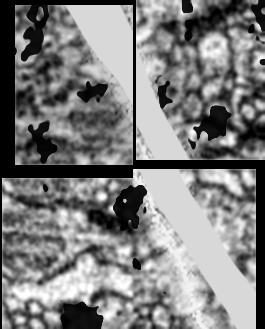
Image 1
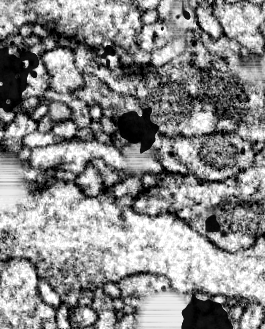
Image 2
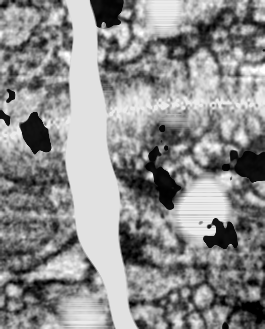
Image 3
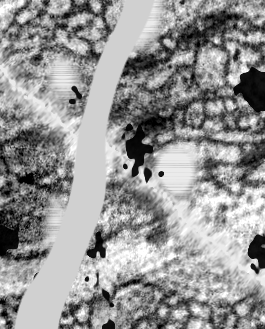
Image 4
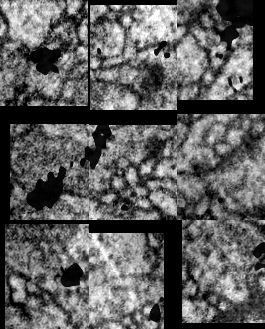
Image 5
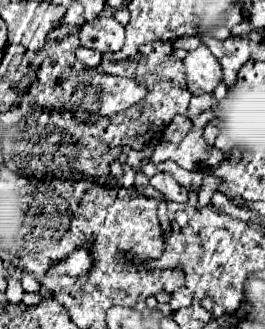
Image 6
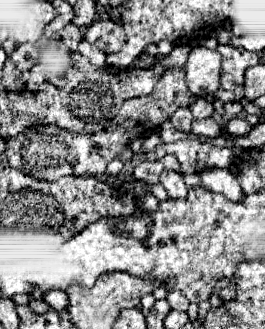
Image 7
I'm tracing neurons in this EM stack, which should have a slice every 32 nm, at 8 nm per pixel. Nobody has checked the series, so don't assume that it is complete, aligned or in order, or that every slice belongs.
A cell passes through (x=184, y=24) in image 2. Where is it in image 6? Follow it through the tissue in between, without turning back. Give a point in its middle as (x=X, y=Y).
(x=94, y=2)

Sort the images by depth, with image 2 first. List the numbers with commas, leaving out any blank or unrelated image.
2, 4, 7, 1, 3, 6, 5

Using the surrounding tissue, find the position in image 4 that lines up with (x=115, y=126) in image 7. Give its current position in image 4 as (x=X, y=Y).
(x=119, y=123)

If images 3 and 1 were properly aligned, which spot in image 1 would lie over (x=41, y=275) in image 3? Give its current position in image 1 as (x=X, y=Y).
(x=55, y=292)

